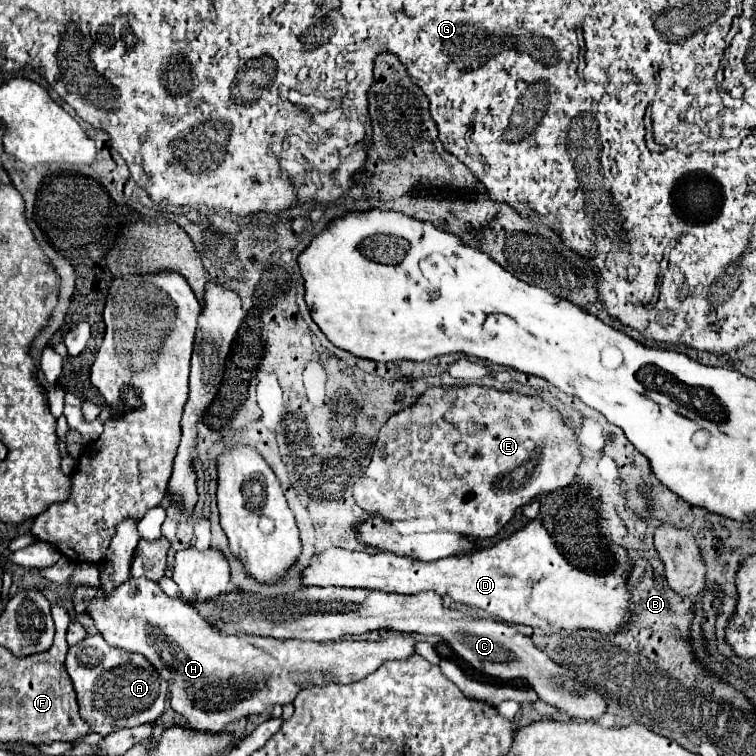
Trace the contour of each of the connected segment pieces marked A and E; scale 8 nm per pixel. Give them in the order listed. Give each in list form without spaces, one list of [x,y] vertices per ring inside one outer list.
[[[100,633],[88,635],[70,647],[64,665],[78,695],[80,717],[92,731],[100,733],[102,737],[118,729],[152,723],[166,707],[168,683],[158,675],[148,659],[138,653],[110,647]]]
[[[466,385],[466,387],[430,387],[414,405],[410,405],[408,409],[392,415],[384,427],[378,433],[378,441],[374,445],[374,453],[370,459],[370,465],[366,467],[364,475],[354,483],[354,499],[356,503],[372,513],[378,515],[386,521],[392,522],[392,527],[396,529],[396,533],[400,535],[416,535],[416,533],[436,533],[436,531],[450,531],[450,533],[460,533],[464,537],[492,537],[496,535],[514,515],[516,509],[524,507],[526,503],[530,503],[534,497],[542,495],[542,493],[552,493],[558,491],[562,487],[566,487],[574,473],[578,463],[582,461],[580,451],[578,451],[578,443],[574,439],[574,431],[572,425],[568,425],[560,413],[546,401],[542,401],[540,397],[526,397],[526,395],[516,395],[516,393],[506,393],[506,391],[496,391],[490,387],[478,387],[478,385]]]

